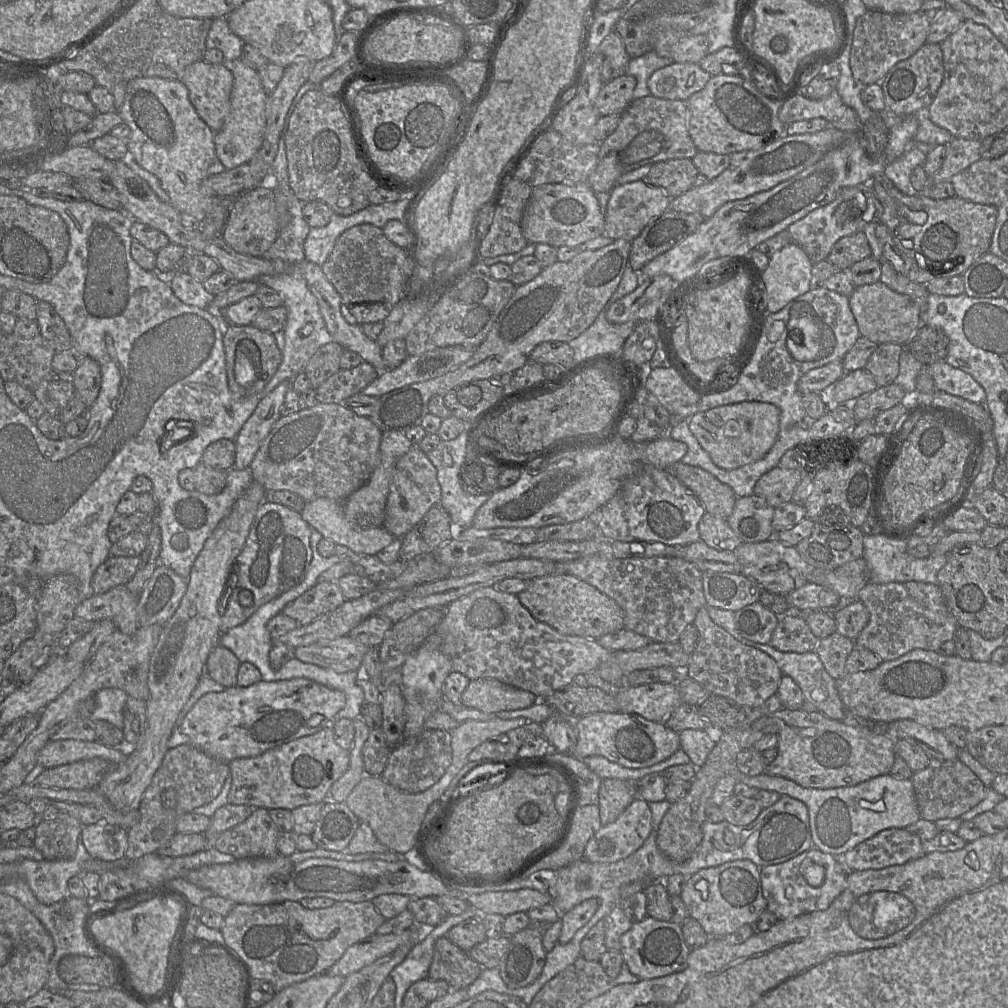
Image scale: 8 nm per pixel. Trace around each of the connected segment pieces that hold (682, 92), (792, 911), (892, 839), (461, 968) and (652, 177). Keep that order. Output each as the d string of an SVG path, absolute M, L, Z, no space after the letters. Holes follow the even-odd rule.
M672 63L656 70L648 79L647 85L652 96L667 100L686 101L692 94L702 90L712 76L699 64Z
M816 847L799 854L785 862L760 868L763 896L767 901L766 909L774 913L778 920L794 918L806 913L825 910L847 886L847 874L836 857ZM809 859L825 868L825 879L818 887L810 886L800 872L802 862Z
M888 828L844 853L852 871L905 864L924 854L922 840L906 828Z
M447 937L435 942L427 978L446 981L451 990L466 989L480 976L483 967Z
M672 159L652 164L642 180L662 188L671 198L675 198L694 187L698 174L692 159Z

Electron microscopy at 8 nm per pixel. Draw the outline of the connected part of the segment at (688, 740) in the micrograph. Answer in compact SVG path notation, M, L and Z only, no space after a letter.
M686 729L679 732L682 750L689 756L696 768L701 767L717 742L717 729Z

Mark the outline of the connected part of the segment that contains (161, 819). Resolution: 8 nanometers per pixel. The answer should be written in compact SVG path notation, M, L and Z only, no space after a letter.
M190 744L168 749L141 798L140 820L128 829L127 859L138 859L157 852L177 833L176 822L182 815L206 805L220 793L230 775L228 763L214 758Z

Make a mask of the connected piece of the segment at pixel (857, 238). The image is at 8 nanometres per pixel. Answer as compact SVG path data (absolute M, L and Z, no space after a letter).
M863 231L840 238L833 246L825 260L839 270L849 268L866 257L871 256L871 248Z

